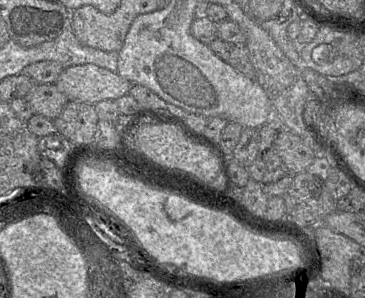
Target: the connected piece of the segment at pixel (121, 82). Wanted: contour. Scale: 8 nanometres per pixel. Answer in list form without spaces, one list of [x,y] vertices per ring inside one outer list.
[[[95,64],[74,65],[64,68],[55,82],[68,101],[92,105],[104,100],[117,100],[129,94],[131,83],[117,72]]]

